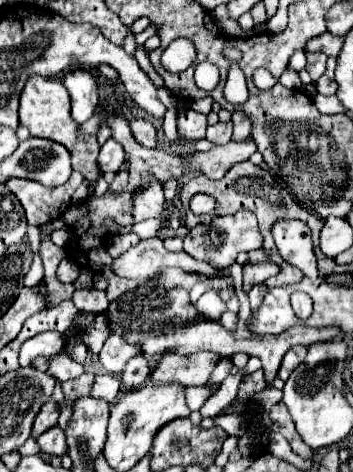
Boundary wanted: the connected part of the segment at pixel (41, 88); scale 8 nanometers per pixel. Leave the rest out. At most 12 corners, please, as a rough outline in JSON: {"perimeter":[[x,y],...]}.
{"perimeter":[[31,77],[19,123],[69,149],[73,169],[97,181],[99,143],[71,119],[67,89]]}

